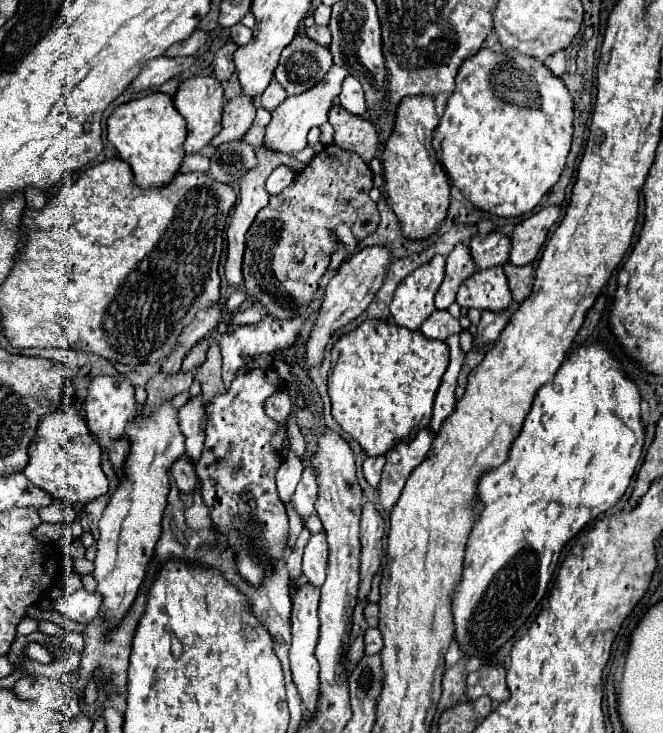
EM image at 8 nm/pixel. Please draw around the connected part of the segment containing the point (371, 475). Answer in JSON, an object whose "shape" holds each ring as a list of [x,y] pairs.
{"shape":[[[374,456],[374,458],[366,458],[364,464],[362,464],[362,472],[364,472],[364,478],[366,482],[376,488],[378,486],[378,480],[382,476],[382,468],[384,468],[384,456]]]}

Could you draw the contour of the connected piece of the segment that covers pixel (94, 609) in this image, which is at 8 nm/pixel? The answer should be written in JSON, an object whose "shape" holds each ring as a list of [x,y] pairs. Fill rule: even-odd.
{"shape":[[[78,590],[68,596],[62,596],[56,600],[54,608],[68,616],[72,622],[88,624],[90,620],[98,618],[98,612],[102,612],[102,600],[98,600],[96,592]]]}

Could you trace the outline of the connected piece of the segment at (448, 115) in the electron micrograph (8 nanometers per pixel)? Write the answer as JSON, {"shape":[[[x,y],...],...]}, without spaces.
{"shape":[[[480,50],[476,56],[460,66],[456,76],[456,90],[450,96],[444,116],[434,132],[434,150],[440,164],[450,176],[462,196],[478,210],[496,214],[500,218],[524,216],[534,210],[544,194],[558,182],[572,142],[574,102],[564,82],[538,60],[518,56],[518,52],[498,54]]]}

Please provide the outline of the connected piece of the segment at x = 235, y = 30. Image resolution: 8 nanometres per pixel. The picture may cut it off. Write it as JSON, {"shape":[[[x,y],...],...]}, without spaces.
{"shape":[[[234,24],[234,26],[230,28],[230,32],[232,32],[232,40],[234,40],[238,46],[248,44],[248,42],[252,40],[252,30],[246,28],[244,24]]]}

